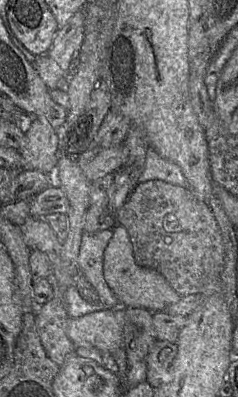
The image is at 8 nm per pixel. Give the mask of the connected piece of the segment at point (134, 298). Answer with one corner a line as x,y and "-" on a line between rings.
117,224
112,230
113,235
104,251
103,275
110,289
117,296
120,304
125,308
140,307
154,313
165,311
168,306
177,303
181,299
181,296
170,286
160,272
137,264
133,254
133,246
126,228

